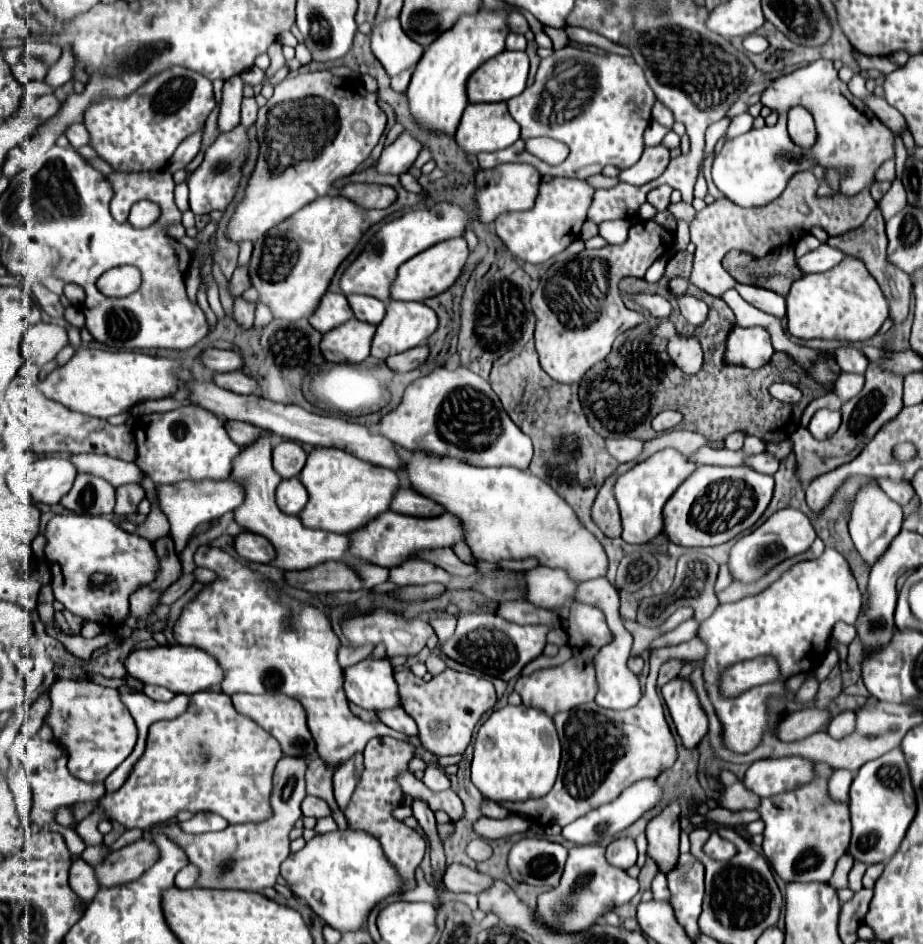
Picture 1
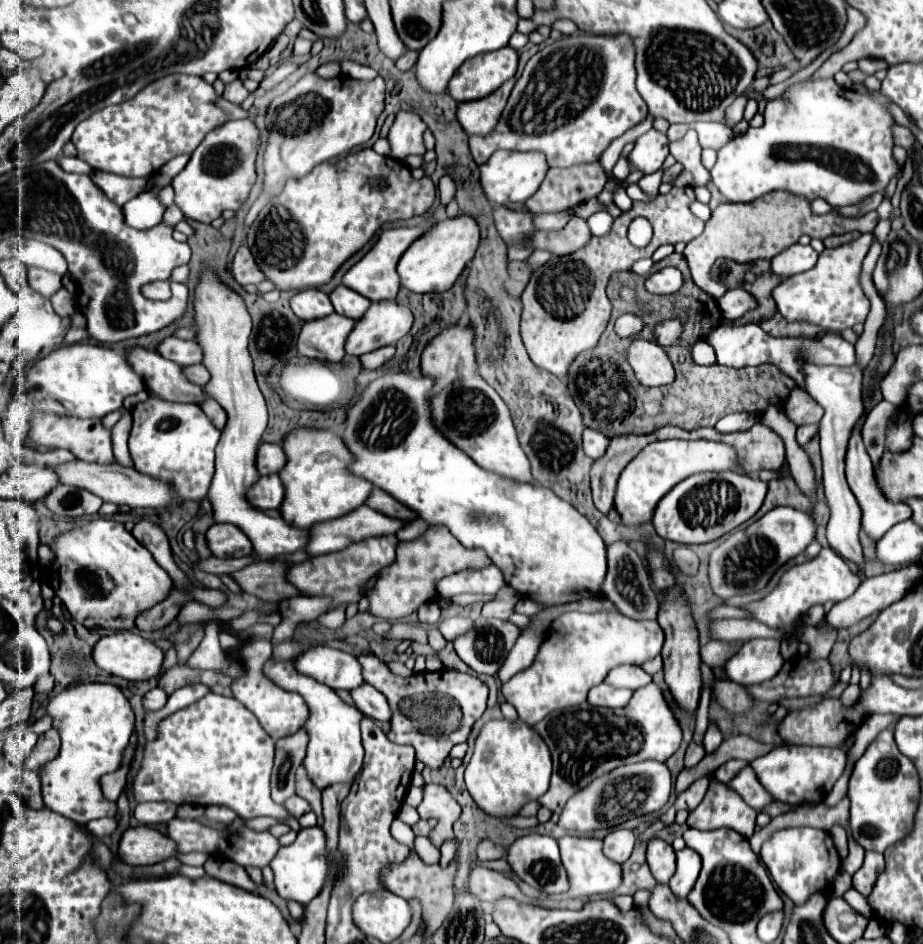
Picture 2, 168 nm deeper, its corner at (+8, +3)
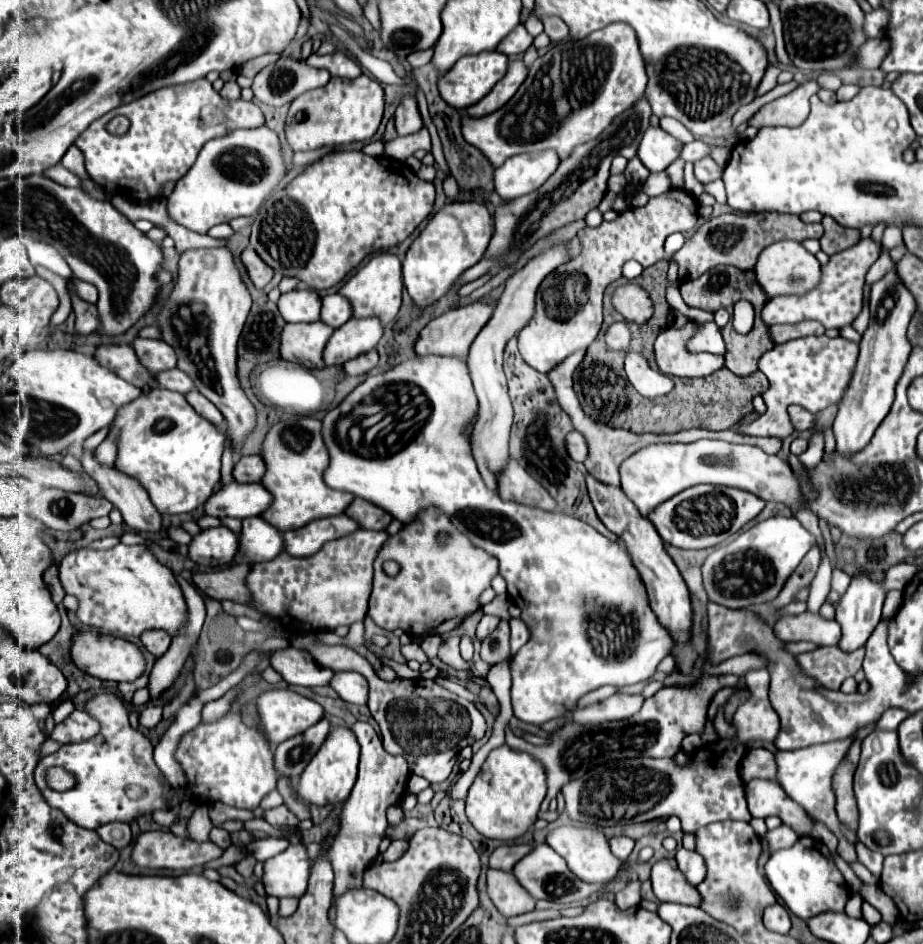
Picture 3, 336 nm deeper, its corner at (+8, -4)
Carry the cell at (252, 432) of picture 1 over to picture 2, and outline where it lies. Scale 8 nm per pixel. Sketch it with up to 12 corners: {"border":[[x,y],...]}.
{"border":[[204,400],[200,408],[218,430],[226,424],[226,412],[216,400]]}

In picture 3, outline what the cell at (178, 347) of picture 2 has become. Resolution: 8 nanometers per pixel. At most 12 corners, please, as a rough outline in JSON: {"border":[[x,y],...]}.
{"border":[[162,339],[132,343],[148,371],[174,369],[176,351]]}

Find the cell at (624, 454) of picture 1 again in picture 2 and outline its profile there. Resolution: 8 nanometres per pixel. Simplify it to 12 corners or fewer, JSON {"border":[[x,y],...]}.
{"border":[[584,428],[582,446],[590,458],[600,458],[608,448],[602,432]]}

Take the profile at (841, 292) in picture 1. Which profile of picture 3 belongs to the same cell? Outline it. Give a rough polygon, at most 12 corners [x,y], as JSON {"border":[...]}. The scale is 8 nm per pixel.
{"border":[[866,237],[822,265],[804,295],[768,299],[764,323],[852,325],[880,255]]}

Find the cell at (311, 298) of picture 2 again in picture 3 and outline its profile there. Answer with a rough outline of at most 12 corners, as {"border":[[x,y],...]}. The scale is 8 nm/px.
{"border":[[312,289],[280,295],[286,323],[320,319],[322,299]]}

